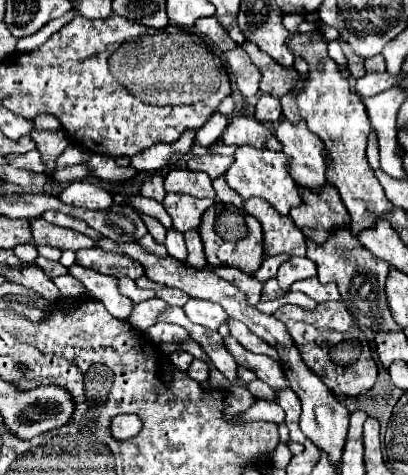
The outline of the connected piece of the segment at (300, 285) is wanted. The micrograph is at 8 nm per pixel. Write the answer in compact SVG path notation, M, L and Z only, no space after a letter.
M316 277L296 281L290 289L292 289L292 291L302 291L302 293L306 293L306 295L308 295L310 299L314 299L316 303L324 303L324 301L336 301L336 299L340 299L340 293L338 293L336 283L322 285Z

